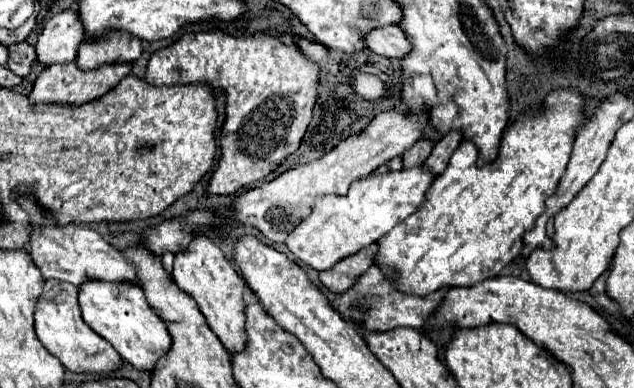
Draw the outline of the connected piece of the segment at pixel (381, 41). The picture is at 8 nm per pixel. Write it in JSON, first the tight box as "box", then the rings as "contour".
{"box":[365,25,413,59],"contour":[[[397,25],[373,29],[365,37],[365,45],[373,53],[389,59],[401,59],[413,51],[413,43],[407,41],[407,35]]]}

